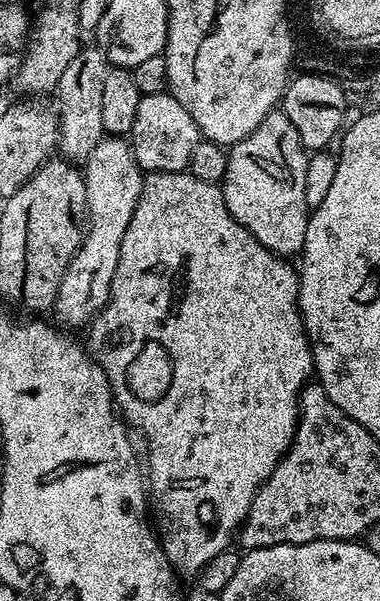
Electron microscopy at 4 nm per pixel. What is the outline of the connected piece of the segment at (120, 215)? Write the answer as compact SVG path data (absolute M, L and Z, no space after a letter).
M102 137L84 160L83 174L89 210L85 239L63 275L57 300L51 308L52 314L57 314L56 322L65 329L84 328L105 310L115 265L119 265L119 245L123 245L123 233L127 233L127 225L131 225L131 217L135 217L135 207L139 205L145 184L145 175L135 161L130 140L125 137Z

